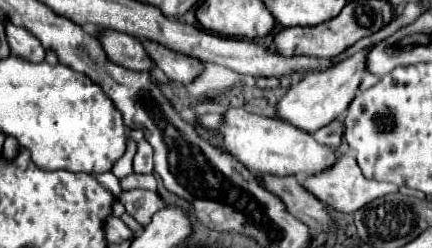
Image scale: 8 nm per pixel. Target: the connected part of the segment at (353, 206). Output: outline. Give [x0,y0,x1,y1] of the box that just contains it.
[302,155,398,213]

